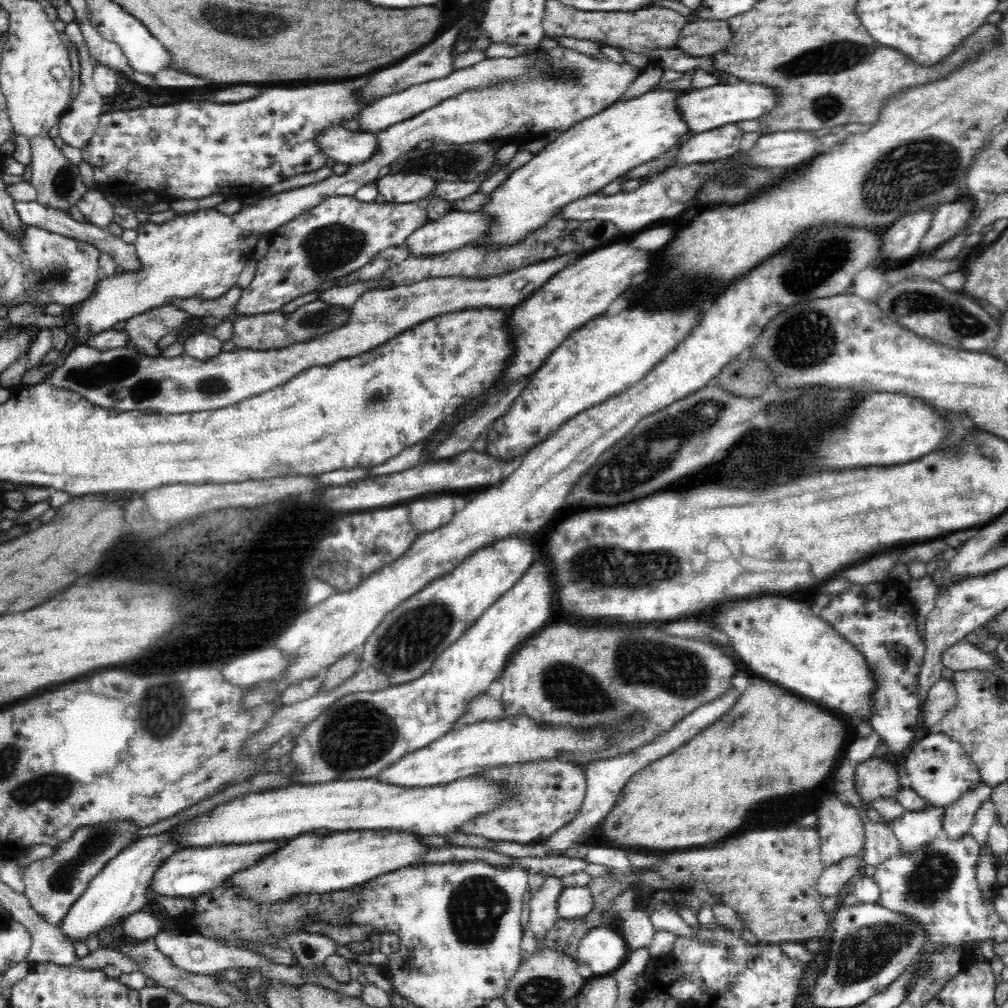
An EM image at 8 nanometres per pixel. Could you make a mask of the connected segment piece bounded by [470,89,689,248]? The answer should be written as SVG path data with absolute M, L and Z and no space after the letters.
M654 89L636 100L612 104L598 112L598 116L582 119L565 130L526 164L517 166L488 195L488 201L477 210L487 218L488 228L478 242L470 245L482 248L516 246L559 216L570 202L601 194L610 182L678 144L680 136L689 131L678 111L678 98L674 92Z

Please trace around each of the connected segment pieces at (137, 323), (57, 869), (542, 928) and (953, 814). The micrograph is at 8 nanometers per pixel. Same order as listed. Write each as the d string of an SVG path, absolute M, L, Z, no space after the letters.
M174 304L161 306L160 308L154 308L154 310L146 311L144 314L140 314L138 316L135 316L135 318L132 318L131 320L126 321L126 324L124 324L123 332L126 333L127 336L127 342L125 343L124 347L126 349L130 349L130 347L127 347L127 343L131 343L131 346L139 346L140 348L143 348L145 350L143 354L146 354L146 356L158 356L156 352L156 344L158 340L161 338L164 338L167 334L172 334L174 330L178 330L180 327L182 327L187 321L191 320L192 316L190 313L186 312L186 310L176 307Z
M102 821L100 824L79 826L65 841L59 842L52 849L52 854L45 859L23 867L23 885L25 895L32 908L44 920L58 925L67 908L89 885L90 880L102 870L108 860L118 856L124 848L136 841L140 825L134 821Z
M556 877L546 878L544 886L529 900L529 926L536 942L544 941L546 934L554 928L559 916L557 915L557 898L562 892L561 880Z
M980 782L980 786L976 788L975 792L965 795L954 804L947 806L943 810L941 818L942 835L948 839L960 839L969 834L969 828L978 805L982 804L986 798L990 798L992 792L993 787Z

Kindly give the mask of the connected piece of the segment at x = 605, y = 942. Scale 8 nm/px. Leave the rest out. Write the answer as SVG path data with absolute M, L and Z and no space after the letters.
M595 926L580 939L577 958L590 966L594 977L602 977L611 975L624 965L629 952L616 927Z

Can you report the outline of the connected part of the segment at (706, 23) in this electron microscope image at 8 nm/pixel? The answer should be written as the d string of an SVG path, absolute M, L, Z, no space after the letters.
M698 18L680 31L676 48L690 57L710 57L729 45L731 34L727 21Z

